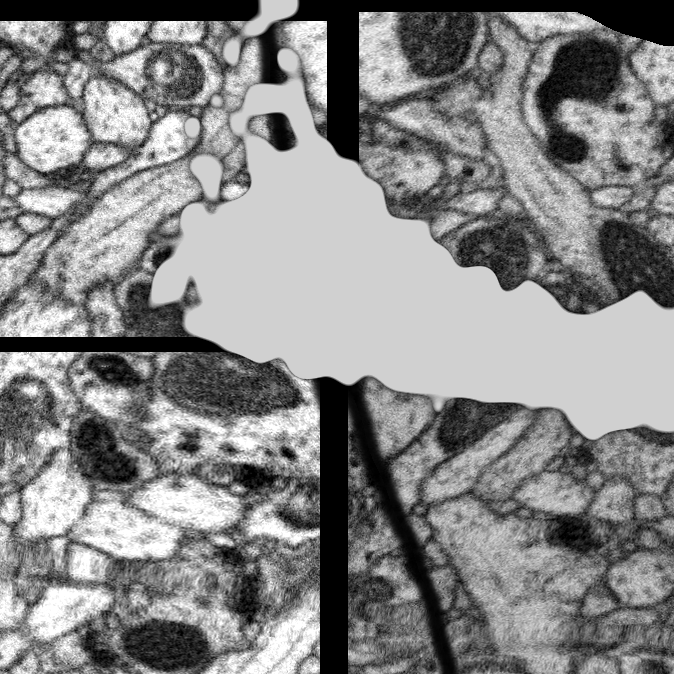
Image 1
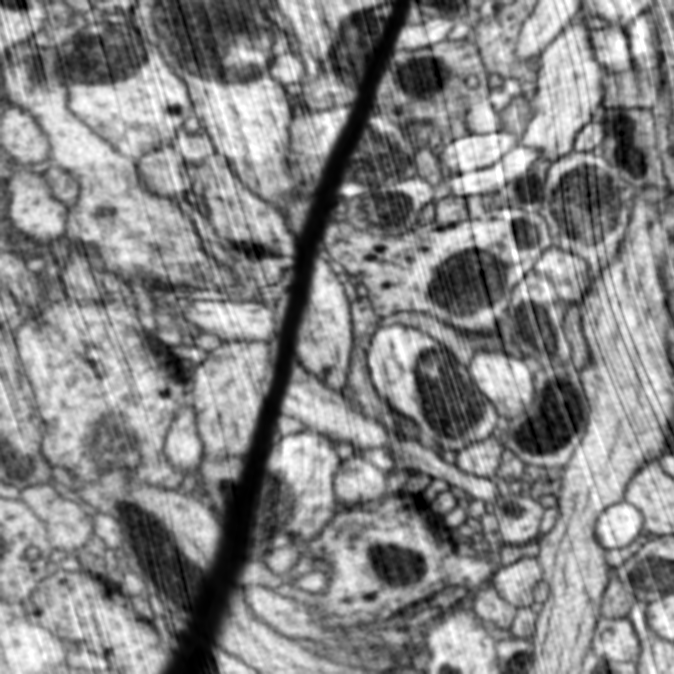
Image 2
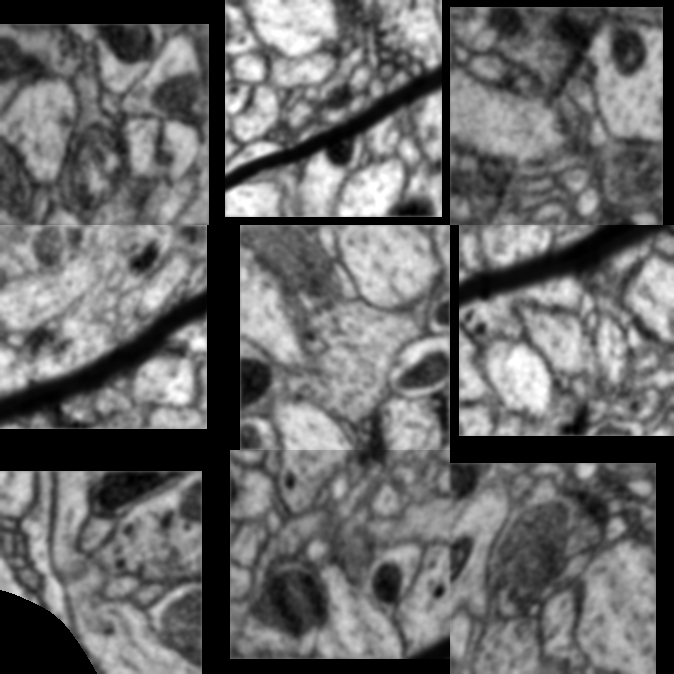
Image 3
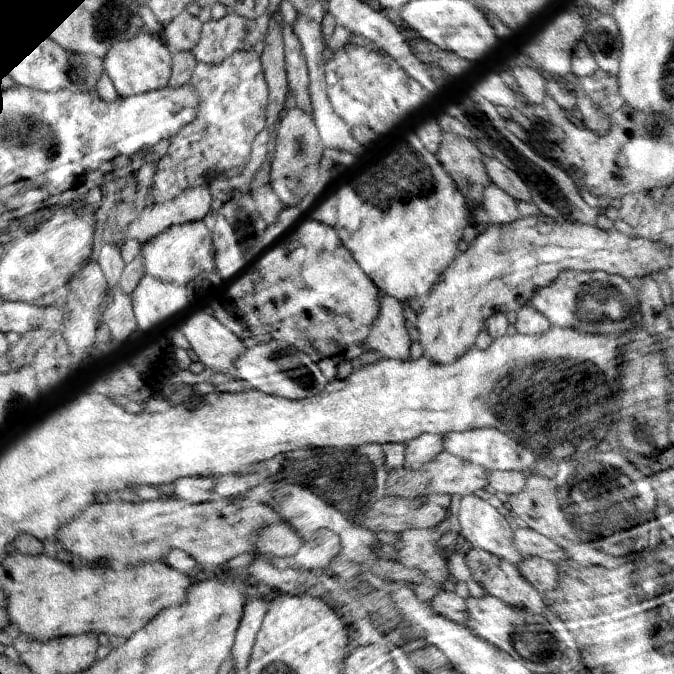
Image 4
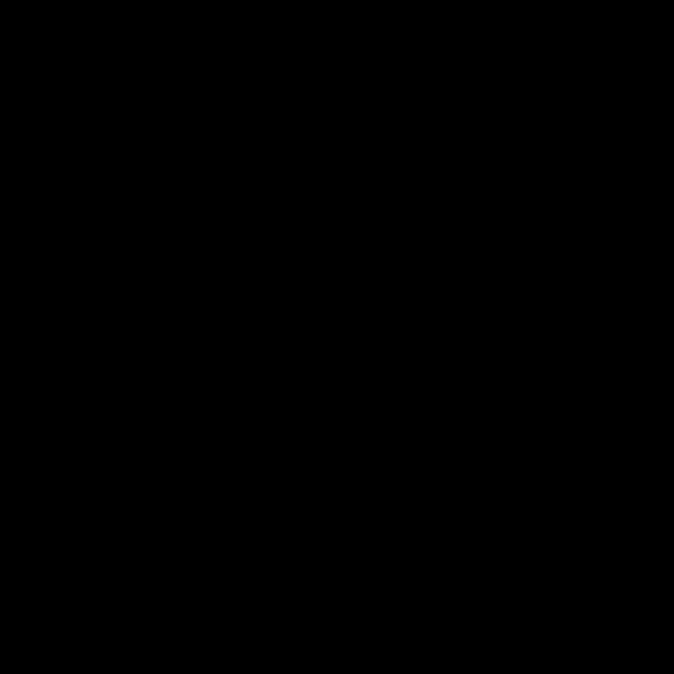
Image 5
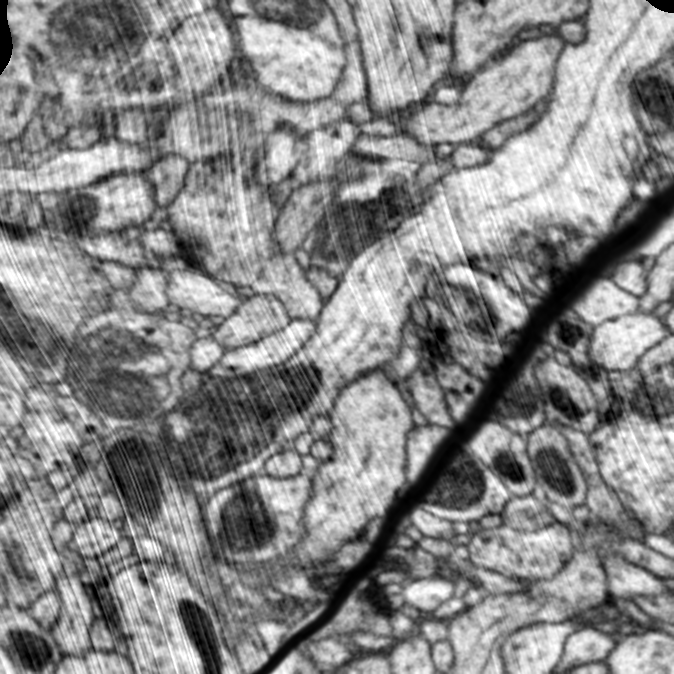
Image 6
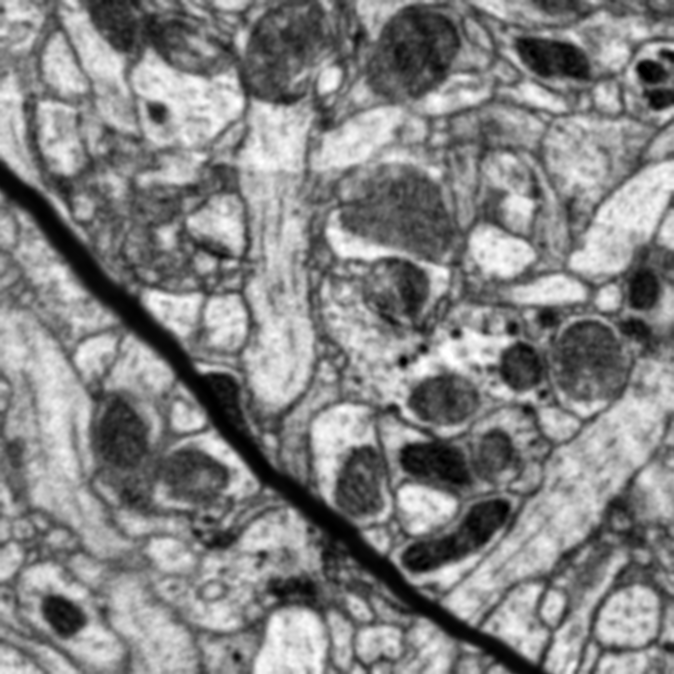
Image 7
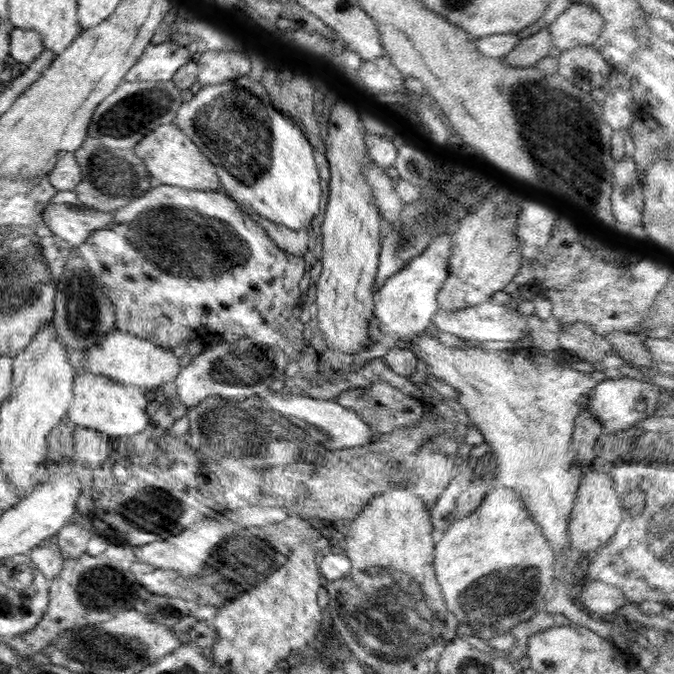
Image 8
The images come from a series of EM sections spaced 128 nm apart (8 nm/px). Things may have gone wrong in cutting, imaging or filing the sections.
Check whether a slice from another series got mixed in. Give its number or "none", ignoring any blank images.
none

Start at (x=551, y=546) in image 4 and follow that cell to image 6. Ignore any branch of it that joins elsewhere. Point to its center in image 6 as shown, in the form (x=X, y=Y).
(x=149, y=295)

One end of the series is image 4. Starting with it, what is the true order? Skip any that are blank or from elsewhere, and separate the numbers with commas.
4, 6, 1, 8, 2, 7, 3

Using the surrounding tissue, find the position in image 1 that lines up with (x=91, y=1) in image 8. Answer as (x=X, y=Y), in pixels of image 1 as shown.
(x=160, y=142)

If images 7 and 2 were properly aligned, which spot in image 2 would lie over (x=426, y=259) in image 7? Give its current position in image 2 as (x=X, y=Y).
(x=403, y=183)

